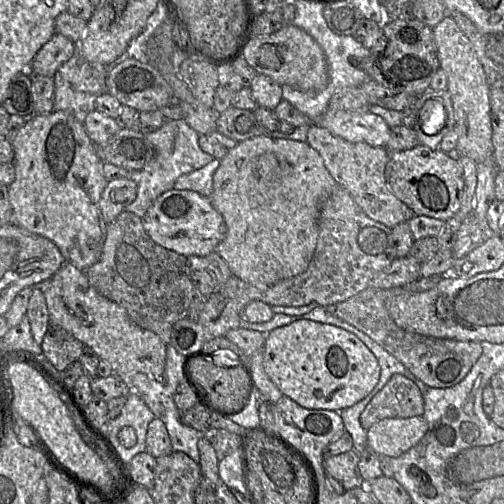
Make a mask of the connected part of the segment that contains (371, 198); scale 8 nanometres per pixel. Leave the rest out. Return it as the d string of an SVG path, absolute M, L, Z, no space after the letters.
M313 123L309 126L306 142L319 152L333 179L350 193L369 218L393 228L401 222L409 221L415 215L387 185L385 167L390 151L386 147L374 147L365 142L350 142L332 134L320 124Z

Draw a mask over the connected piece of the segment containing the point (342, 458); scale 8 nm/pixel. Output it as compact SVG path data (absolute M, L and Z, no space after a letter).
M351 449L325 458L323 467L325 473L336 479L346 491L355 487L366 486L366 482L363 480L357 467L358 461L358 453Z

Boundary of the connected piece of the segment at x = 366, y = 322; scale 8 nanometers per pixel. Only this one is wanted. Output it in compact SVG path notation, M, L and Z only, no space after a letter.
M442 275L420 277L401 287L380 289L367 287L350 298L329 306L326 310L335 317L354 326L379 344L389 354L399 360L413 375L425 385L449 388L464 379L482 354L482 346L477 341L458 341L424 336L398 327L388 313L388 301L405 293L423 292L432 289Z

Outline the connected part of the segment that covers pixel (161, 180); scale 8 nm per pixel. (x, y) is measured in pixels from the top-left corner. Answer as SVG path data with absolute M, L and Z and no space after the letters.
M184 119L166 120L162 127L145 136L155 149L155 157L143 170L129 171L128 179L136 183L137 195L125 208L125 211L132 212L140 218L160 195L174 189L174 184L181 175L200 169L214 159L200 148L199 134Z

